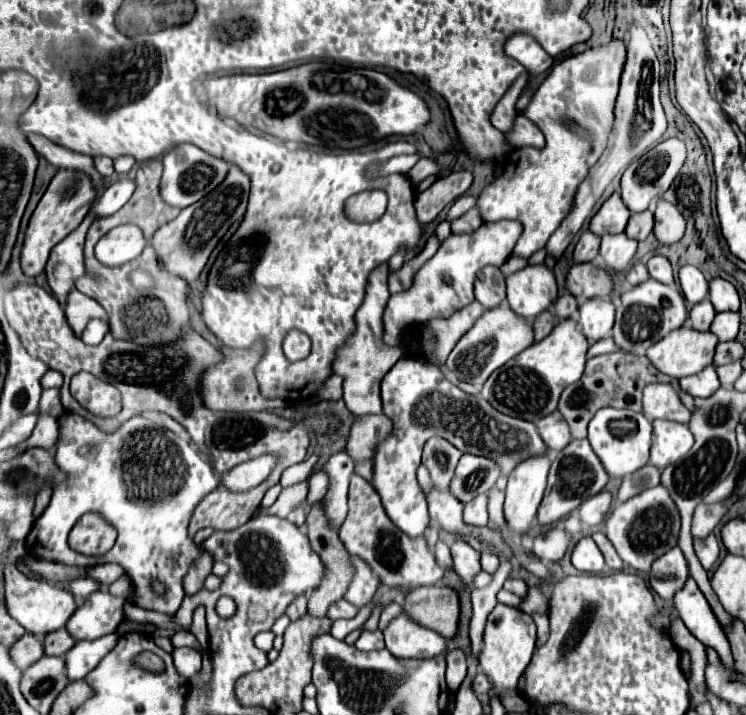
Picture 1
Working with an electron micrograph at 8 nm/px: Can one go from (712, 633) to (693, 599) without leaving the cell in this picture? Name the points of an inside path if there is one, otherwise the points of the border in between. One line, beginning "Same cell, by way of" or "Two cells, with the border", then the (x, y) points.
Same cell, by way of (699, 616)

